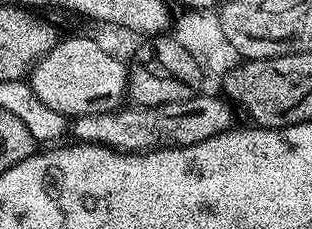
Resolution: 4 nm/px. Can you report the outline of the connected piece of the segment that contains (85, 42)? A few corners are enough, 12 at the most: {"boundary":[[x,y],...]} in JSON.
{"boundary":[[87,37],[34,62],[37,99],[68,119],[120,108],[127,65]]}

